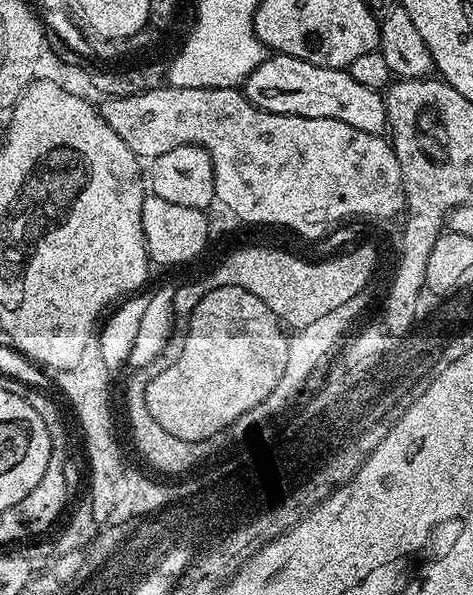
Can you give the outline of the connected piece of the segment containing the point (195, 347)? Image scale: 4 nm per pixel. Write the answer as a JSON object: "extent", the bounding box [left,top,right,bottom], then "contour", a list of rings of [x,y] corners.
{"extent":[145,286,289,442],"contour":[[[222,286],[206,294],[201,304],[193,308],[185,326],[186,347],[182,357],[147,385],[145,404],[149,408],[149,416],[153,416],[169,436],[200,442],[233,424],[269,397],[289,360],[289,338],[268,306],[261,304],[253,292],[245,292],[245,288],[236,286]]]}

